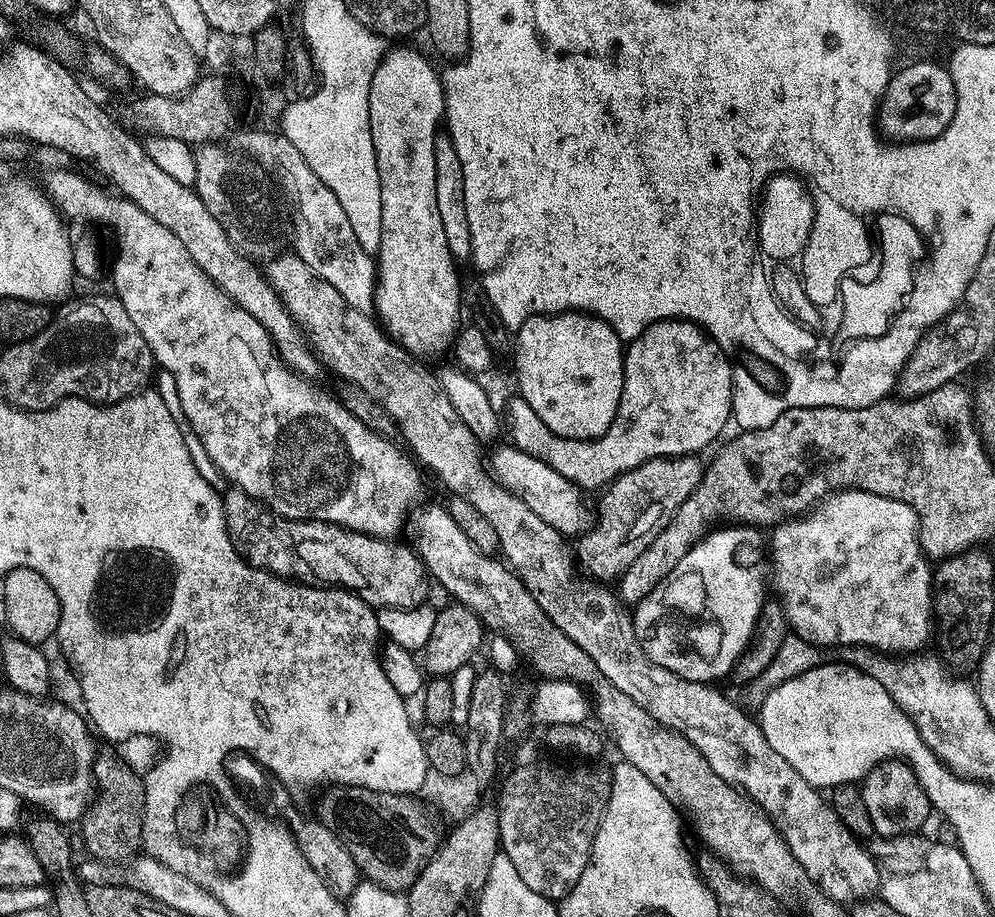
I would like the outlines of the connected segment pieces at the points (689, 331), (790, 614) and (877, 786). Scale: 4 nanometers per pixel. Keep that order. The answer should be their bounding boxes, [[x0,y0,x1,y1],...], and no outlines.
[[623,317,734,457],[771,487,934,652],[862,758,933,838]]

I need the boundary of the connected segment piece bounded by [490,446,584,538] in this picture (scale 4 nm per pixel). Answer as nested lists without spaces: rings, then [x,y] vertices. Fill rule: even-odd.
[[[513,446],[506,448],[490,456],[490,464],[496,479],[500,484],[522,498],[526,506],[534,511],[544,522],[553,526],[565,537],[573,538],[584,526],[584,518],[581,515],[584,506],[582,504],[583,489],[572,481],[567,480],[548,464],[540,462],[536,458],[524,454]]]

